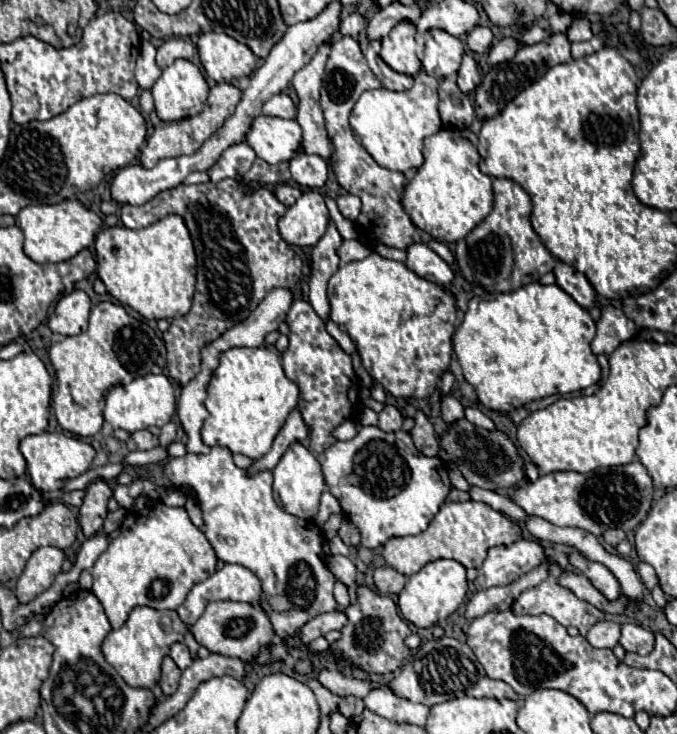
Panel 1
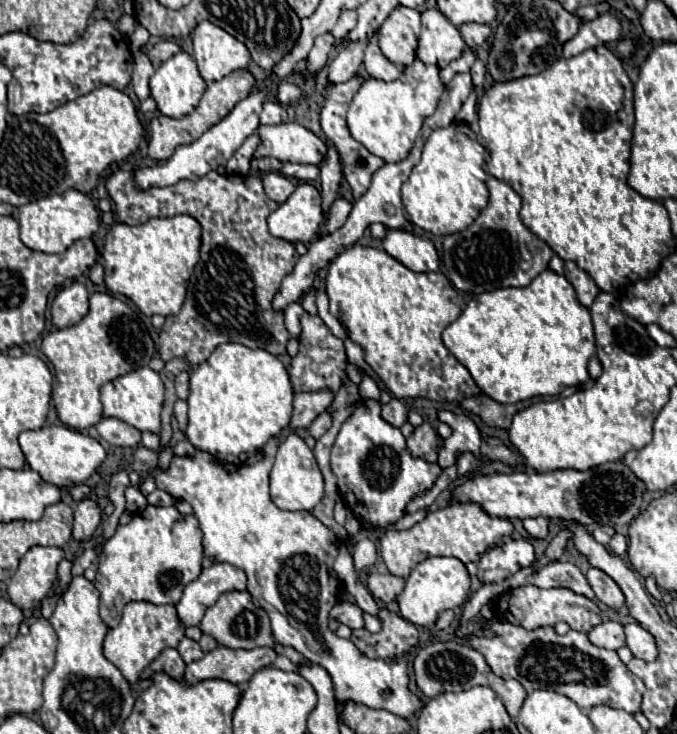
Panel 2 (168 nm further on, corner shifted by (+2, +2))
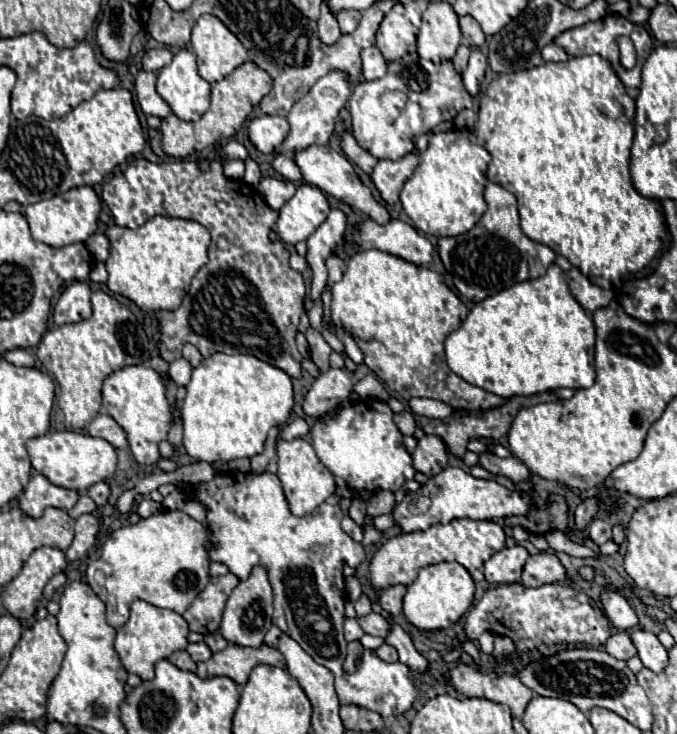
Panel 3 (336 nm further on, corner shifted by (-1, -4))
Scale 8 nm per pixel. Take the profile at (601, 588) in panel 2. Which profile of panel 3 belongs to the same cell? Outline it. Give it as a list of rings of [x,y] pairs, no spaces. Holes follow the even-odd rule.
[[[603,589],[601,591],[601,603],[603,603],[603,609],[609,615],[611,623],[619,631],[627,631],[627,629],[637,625],[637,615],[623,595],[619,595],[615,591],[609,591],[609,589]]]

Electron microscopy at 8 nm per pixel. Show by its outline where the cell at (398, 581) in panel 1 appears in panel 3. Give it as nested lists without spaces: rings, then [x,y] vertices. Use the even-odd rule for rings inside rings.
[[[393,585],[393,587],[381,589],[381,595],[379,595],[379,605],[381,605],[381,609],[383,609],[385,613],[389,613],[391,617],[401,615],[405,591],[407,591],[405,585]]]

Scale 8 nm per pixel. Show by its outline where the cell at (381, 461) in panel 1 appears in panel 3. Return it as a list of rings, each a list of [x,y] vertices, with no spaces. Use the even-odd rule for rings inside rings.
[[[377,399],[355,401],[341,409],[337,417],[317,419],[313,431],[313,447],[319,461],[335,475],[341,477],[353,491],[391,491],[403,487],[405,481],[415,477],[413,459],[403,445],[403,435],[393,423],[393,411],[387,403]]]

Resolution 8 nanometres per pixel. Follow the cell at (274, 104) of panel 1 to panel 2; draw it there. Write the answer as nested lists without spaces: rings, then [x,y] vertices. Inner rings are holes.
[[[278,101],[264,103],[264,109],[260,113],[260,125],[278,125],[278,123],[286,123],[286,121],[288,121],[286,109]]]

